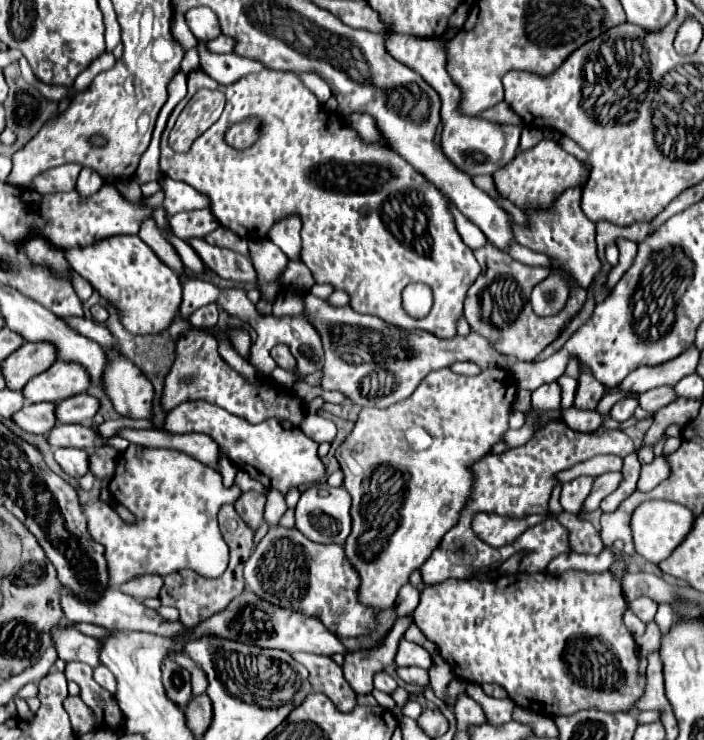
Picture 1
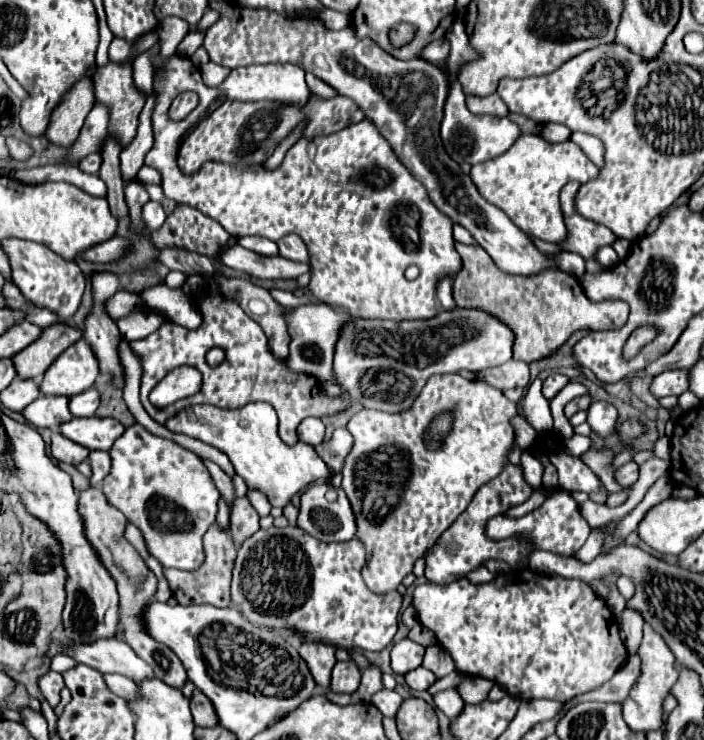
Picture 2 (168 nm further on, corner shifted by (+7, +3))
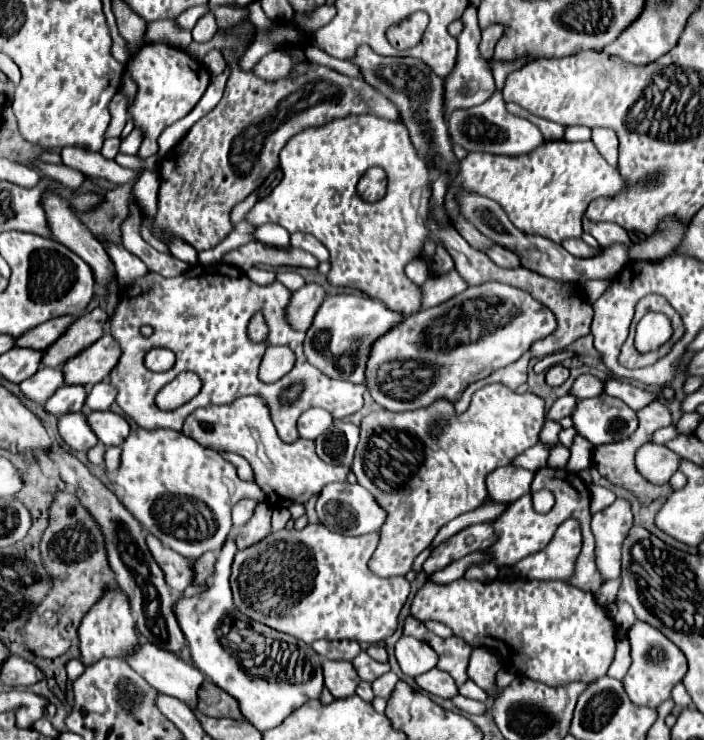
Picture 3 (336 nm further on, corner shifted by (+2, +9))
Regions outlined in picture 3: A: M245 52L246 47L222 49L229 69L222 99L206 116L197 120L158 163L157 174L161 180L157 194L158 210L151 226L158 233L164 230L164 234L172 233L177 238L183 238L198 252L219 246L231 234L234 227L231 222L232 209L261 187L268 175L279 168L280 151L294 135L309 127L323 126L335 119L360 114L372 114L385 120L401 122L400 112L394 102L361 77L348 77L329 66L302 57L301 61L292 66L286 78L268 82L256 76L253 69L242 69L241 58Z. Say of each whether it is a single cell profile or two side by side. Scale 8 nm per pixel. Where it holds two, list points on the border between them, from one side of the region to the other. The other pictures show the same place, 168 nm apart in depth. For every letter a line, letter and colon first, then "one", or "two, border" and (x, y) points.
A: one

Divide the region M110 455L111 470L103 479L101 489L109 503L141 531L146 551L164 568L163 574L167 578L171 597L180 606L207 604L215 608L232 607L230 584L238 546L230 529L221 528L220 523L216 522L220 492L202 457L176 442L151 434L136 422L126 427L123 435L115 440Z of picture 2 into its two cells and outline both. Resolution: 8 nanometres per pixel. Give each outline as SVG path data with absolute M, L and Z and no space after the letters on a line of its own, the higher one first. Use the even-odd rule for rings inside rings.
M134 423L110 448L112 465L101 489L109 503L141 531L146 551L164 569L197 571L205 562L203 535L216 521L220 492L202 457Z
M214 521L203 535L205 562L197 571L186 572L178 569L163 569L167 578L171 597L177 600L180 606L210 605L215 608L232 607L230 584L238 546L235 545L229 528L221 528L220 523Z

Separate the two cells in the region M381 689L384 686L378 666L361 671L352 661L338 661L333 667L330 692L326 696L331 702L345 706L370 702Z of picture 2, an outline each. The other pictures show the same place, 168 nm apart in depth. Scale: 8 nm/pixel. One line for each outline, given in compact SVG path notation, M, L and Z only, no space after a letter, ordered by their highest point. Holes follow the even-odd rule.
M338 661L331 673L330 691L335 693L352 694L361 685L362 671L354 662Z
M372 665L370 668L362 671L361 685L359 685L355 692L346 694L330 691L326 693L326 696L331 702L345 706L370 702L374 694L381 689L384 689L381 669L378 666Z

